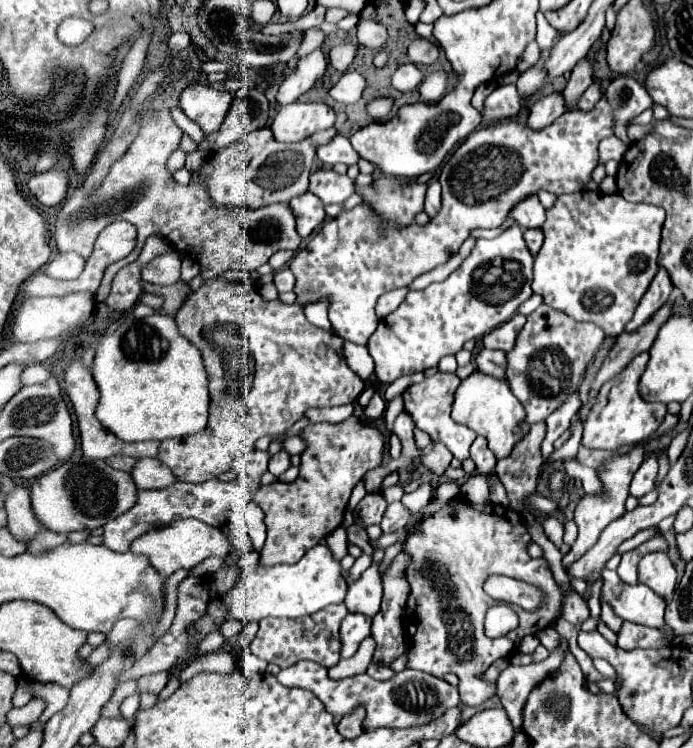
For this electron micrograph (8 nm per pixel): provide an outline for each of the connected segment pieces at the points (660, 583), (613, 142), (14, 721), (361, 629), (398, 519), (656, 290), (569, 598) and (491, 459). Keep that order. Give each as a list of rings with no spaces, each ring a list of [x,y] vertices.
[[[649,553],[639,561],[639,581],[651,587],[659,597],[669,599],[675,591],[677,573],[665,553]]]
[[[615,135],[603,139],[599,143],[599,161],[601,163],[607,163],[609,159],[615,159],[615,161],[621,161],[623,159],[623,153],[629,149],[631,143],[623,143],[621,139],[617,139]]]
[[[33,697],[25,707],[9,711],[7,721],[9,721],[9,725],[13,725],[13,727],[15,727],[15,725],[31,725],[33,721],[39,719],[39,715],[43,713],[43,709],[45,709],[45,701],[39,699],[39,697]]]
[[[349,613],[343,623],[341,623],[341,657],[347,659],[347,657],[353,657],[355,651],[359,649],[361,641],[365,637],[369,637],[369,627],[371,627],[371,619],[365,617],[365,615],[355,615],[355,613]]]
[[[391,503],[387,507],[387,513],[383,515],[381,529],[383,529],[383,533],[401,531],[407,525],[407,519],[411,519],[411,511],[405,509],[401,503]]]
[[[659,269],[659,273],[655,275],[655,279],[651,281],[647,293],[643,295],[643,301],[639,301],[633,319],[625,325],[625,331],[635,331],[643,323],[647,323],[667,303],[671,291],[673,291],[673,283],[671,283],[667,271]]]
[[[563,591],[563,605],[561,605],[561,619],[579,627],[589,617],[589,607],[581,599],[577,591]]]
[[[477,437],[471,445],[471,459],[477,465],[477,473],[481,475],[493,475],[495,465],[497,465],[497,457],[491,453],[491,449],[487,447],[487,439],[485,437]]]

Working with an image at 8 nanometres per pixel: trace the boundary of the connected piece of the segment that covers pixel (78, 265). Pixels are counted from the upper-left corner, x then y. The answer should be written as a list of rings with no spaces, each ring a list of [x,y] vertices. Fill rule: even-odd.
[[[59,253],[55,255],[47,267],[45,273],[53,279],[75,279],[85,269],[85,259],[77,253]]]

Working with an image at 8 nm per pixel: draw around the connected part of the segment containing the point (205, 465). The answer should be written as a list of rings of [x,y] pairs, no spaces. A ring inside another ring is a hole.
[[[209,279],[205,281],[197,291],[191,291],[187,295],[187,299],[183,301],[183,305],[179,307],[179,311],[175,313],[173,317],[177,321],[177,329],[179,333],[189,339],[203,355],[203,363],[205,363],[205,369],[207,369],[207,375],[209,375],[209,393],[211,393],[211,407],[209,407],[209,427],[197,435],[189,435],[189,437],[183,437],[183,439],[167,439],[161,443],[159,447],[159,455],[157,459],[163,461],[171,473],[179,479],[179,481],[187,481],[187,483],[203,483],[207,479],[215,479],[219,477],[219,473],[225,473],[225,469],[229,469],[229,461],[235,459],[237,455],[245,455],[249,451],[255,449],[255,441],[259,437],[265,437],[265,435],[275,435],[275,437],[281,437],[295,421],[299,421],[307,409],[313,409],[313,407],[335,407],[335,405],[345,405],[345,403],[353,403],[357,401],[357,397],[361,395],[361,391],[365,389],[365,381],[361,377],[355,377],[355,373],[351,373],[351,369],[347,369],[347,361],[343,361],[343,339],[339,339],[337,333],[333,331],[327,331],[327,329],[321,329],[317,325],[311,325],[303,313],[303,307],[299,303],[293,303],[293,305],[287,305],[279,299],[275,301],[267,301],[259,295],[257,287],[247,283],[247,281],[225,281],[225,279]],[[249,353],[253,357],[253,379],[249,383]]]

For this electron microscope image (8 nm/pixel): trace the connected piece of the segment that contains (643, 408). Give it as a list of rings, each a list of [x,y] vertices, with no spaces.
[[[639,353],[615,379],[607,381],[597,397],[595,409],[589,413],[585,425],[583,425],[583,445],[591,449],[611,449],[617,451],[625,445],[635,445],[643,439],[647,439],[663,421],[667,413],[667,405],[663,403],[649,403],[643,401],[643,397],[637,391],[637,383],[641,373],[645,371],[645,363],[649,359],[649,353]]]

